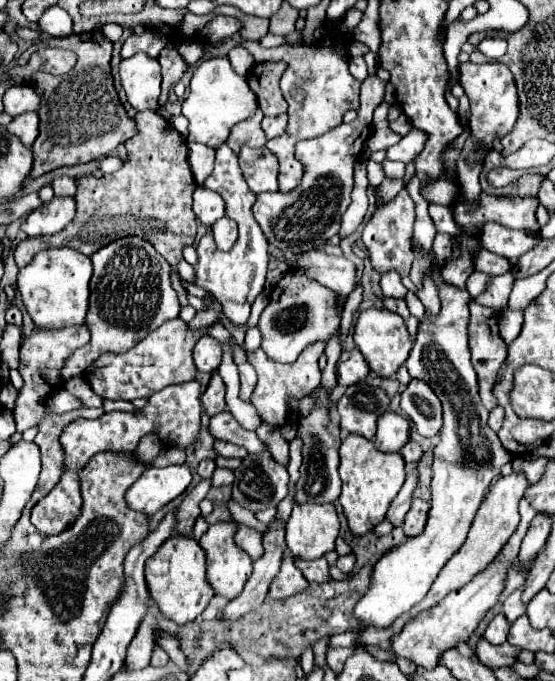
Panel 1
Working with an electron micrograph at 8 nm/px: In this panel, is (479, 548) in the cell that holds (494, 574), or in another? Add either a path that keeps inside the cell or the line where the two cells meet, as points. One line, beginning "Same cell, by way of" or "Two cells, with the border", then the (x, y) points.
Two cells, with the border (458, 591), (496, 559), (496, 556), (500, 554), (502, 548), (506, 545), (506, 540), (509, 540), (515, 531)

